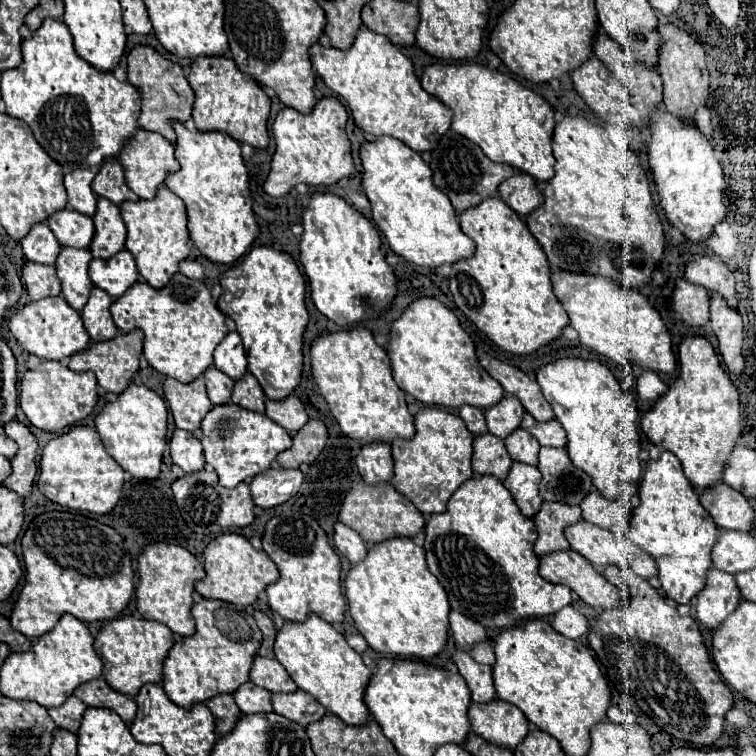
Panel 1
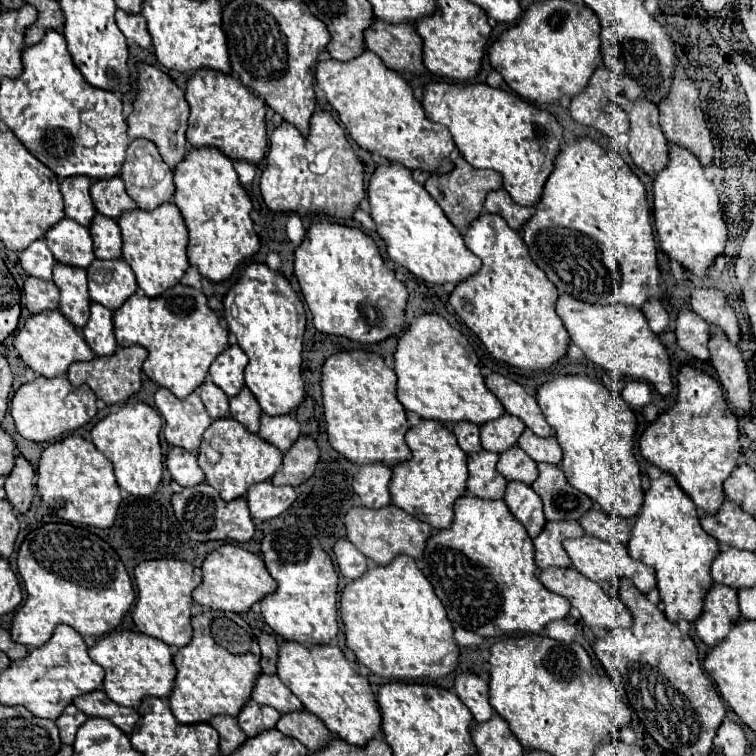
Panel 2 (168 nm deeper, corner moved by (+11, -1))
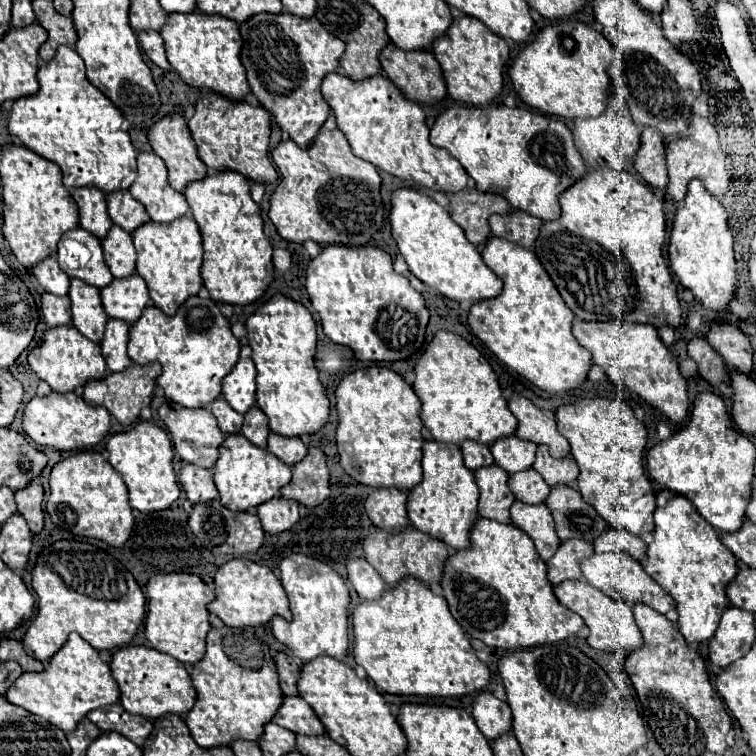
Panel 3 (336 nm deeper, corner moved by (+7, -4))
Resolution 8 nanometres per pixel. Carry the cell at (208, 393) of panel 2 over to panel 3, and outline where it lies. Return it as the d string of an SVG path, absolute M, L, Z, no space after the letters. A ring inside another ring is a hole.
M215 398L215 400L211 402L211 406L209 406L209 408L211 408L213 416L217 418L219 428L221 428L225 434L235 434L235 432L241 432L243 414L235 412L235 410L227 404L227 400L223 400L223 398Z

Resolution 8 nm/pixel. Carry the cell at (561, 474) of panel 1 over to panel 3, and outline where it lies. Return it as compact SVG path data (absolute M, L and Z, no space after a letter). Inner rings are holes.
M553 486L545 504L553 514L555 530L561 540L585 538L587 542L593 542L593 538L597 538L597 534L607 526L593 506L589 506L571 486Z

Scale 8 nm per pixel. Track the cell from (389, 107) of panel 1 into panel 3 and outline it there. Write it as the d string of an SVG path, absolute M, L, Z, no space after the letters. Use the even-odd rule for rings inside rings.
M331 72L323 78L323 98L335 112L337 128L349 140L355 156L361 156L397 178L431 190L459 192L467 186L467 172L459 160L445 148L437 148L429 142L429 128L421 106L405 98L383 72L363 80L351 80L349 76Z

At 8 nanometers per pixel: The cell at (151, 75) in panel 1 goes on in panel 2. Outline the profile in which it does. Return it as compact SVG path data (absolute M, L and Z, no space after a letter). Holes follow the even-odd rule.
M139 65L139 95L133 107L133 113L129 115L129 137L137 139L149 139L157 145L163 161L169 165L169 169L175 169L181 159L185 159L187 153L187 117L189 117L189 105L183 97L183 91L169 79L163 71L151 67L151 65Z

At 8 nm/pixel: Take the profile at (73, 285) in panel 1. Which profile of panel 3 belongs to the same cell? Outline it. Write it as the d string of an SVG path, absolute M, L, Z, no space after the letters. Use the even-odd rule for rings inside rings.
M73 278L71 288L69 288L69 298L71 298L73 326L89 340L99 342L105 330L105 322L107 322L105 310L99 300L99 290L95 286L89 286Z

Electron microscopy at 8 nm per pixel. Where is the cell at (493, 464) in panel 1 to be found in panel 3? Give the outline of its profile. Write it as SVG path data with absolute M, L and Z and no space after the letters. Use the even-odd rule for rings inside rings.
M497 464L483 466L475 472L475 480L481 490L479 516L485 516L497 522L511 522L509 508L515 502L515 496L507 486L507 478L509 474L501 470L501 466Z

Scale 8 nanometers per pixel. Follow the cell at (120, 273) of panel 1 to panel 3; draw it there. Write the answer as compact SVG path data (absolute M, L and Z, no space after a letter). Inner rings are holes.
M139 274L113 278L111 284L101 290L101 304L111 318L135 322L141 316L141 310L149 304L147 286Z

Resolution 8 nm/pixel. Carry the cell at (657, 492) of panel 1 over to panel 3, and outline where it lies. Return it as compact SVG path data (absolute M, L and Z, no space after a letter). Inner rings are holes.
M675 494L667 506L655 510L655 530L651 536L653 542L641 558L643 570L677 602L677 626L685 640L689 644L707 642L717 630L723 610L729 606L725 584L737 574L733 552L723 546L717 530L713 530L681 494Z

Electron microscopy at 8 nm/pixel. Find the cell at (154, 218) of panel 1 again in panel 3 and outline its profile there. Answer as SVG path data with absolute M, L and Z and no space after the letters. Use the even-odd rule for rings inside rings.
M191 216L177 218L169 224L155 224L149 220L131 236L137 250L137 274L147 282L153 304L165 314L173 314L177 306L185 302L185 298L197 294L203 284L199 274L203 262L199 226Z

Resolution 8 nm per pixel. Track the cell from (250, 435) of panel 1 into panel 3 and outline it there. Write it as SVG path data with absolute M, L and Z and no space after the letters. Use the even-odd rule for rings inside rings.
M227 434L223 444L219 446L219 458L213 468L213 478L223 506L237 512L255 508L275 498L279 494L279 488L291 482L291 468L285 462L277 460L277 456L269 450L251 444L243 434Z

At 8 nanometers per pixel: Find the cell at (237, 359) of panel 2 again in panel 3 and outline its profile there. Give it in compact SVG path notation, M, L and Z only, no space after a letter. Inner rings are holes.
M239 358L235 368L223 378L223 398L241 414L255 404L255 374L253 360Z

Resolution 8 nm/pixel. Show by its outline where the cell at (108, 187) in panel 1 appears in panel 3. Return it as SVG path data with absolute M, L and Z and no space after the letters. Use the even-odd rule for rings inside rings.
M127 190L109 192L105 198L107 198L109 218L113 220L113 224L121 226L125 232L133 232L135 228L145 224L145 220L149 220L143 204L137 202Z

